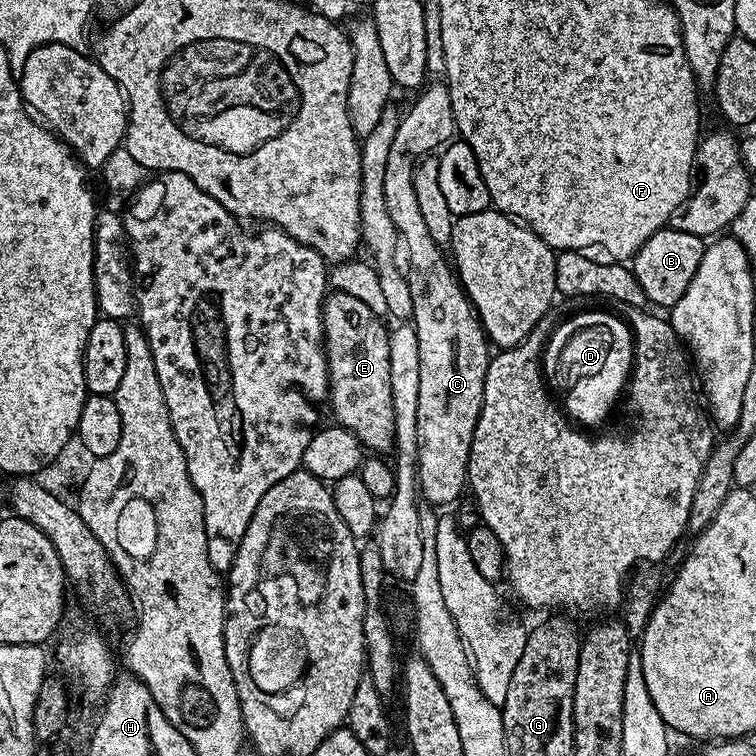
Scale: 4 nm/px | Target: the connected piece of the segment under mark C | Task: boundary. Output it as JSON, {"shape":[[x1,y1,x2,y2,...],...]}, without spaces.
{"shape":[[444,82,429,83,417,96,420,97,409,106,408,113,405,111,400,117,398,134,394,134,394,143,390,145,390,158,386,158,386,178,382,182,382,190,386,190,386,210,397,233,402,237,403,247,404,244,408,247,406,275,410,298,414,298,410,320,411,323,416,323,416,360,420,363,420,377,414,386,414,392,418,396,418,492,429,505,436,506,454,503,459,498,460,491,465,491,474,426,478,422,484,401,484,379,490,359,490,344,471,300,454,275,453,265,445,249,434,242,426,226,426,218,422,218,422,206,418,206,418,194,414,190,417,165,429,154,447,145,456,132,448,85]]}

